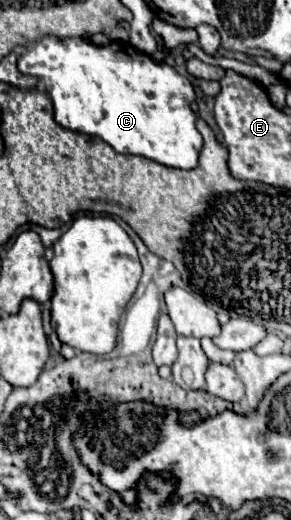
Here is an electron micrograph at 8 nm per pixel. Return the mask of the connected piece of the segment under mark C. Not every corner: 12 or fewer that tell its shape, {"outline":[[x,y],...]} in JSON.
{"outline":[[44,37],[18,69],[62,127],[196,167],[190,81],[126,41]]}

